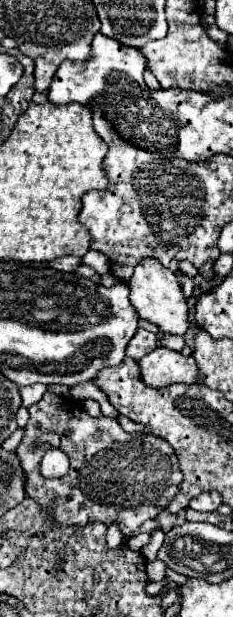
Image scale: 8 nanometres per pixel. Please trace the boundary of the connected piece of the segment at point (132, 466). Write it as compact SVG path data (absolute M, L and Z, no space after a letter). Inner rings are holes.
M44 392L42 400L32 404L28 412L30 420L16 450L28 480L26 494L46 510L50 510L50 500L54 500L54 520L58 524L82 526L92 520L104 524L118 522L122 534L132 536L146 520L164 512L176 496L184 476L178 468L174 450L162 438L144 432L128 434L120 428L116 418L92 418L80 408L78 400L56 396L52 392ZM44 432L62 434L62 446L70 456L70 470L64 478L48 480L40 476L38 462L46 448L36 446L36 440Z

